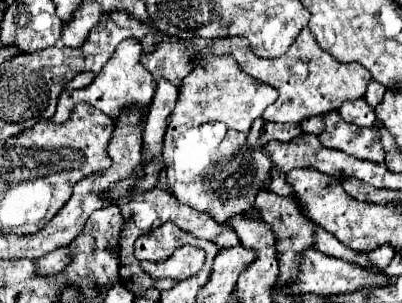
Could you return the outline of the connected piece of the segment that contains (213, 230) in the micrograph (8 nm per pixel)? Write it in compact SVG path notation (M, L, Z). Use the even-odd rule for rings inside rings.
M152 188L144 194L134 194L134 196L126 196L126 198L120 198L116 202L124 214L124 218L128 220L124 224L124 238L120 238L120 256L134 256L134 242L138 236L146 234L150 228L158 226L158 224L164 224L164 222L174 222L178 228L190 232L192 236L196 238L212 238L212 242L216 242L218 248L232 248L232 246L238 246L240 240L236 236L236 232L224 224L220 226L220 222L216 222L210 214L204 214L204 212L198 212L198 210L192 210L190 206L186 204L180 204L176 200L176 196L168 190L160 190L160 188Z

